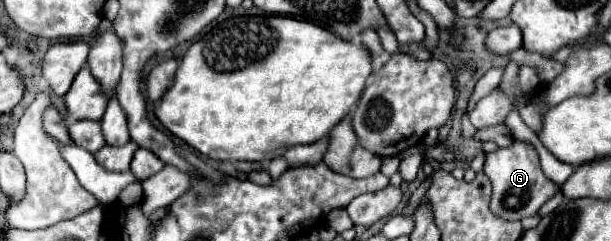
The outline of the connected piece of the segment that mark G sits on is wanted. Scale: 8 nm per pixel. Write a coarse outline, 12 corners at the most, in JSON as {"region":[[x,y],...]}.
{"region":[[524,140],[486,154],[490,210],[538,214],[560,190]]}

